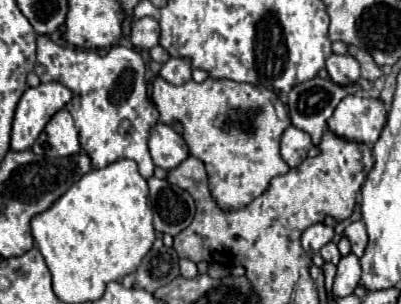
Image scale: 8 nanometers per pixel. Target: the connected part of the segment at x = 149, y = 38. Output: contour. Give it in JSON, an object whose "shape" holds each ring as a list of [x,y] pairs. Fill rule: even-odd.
{"shape":[[[145,16],[139,18],[131,24],[131,34],[129,34],[129,42],[139,48],[139,50],[151,50],[153,46],[159,44],[159,26],[157,20]]]}

